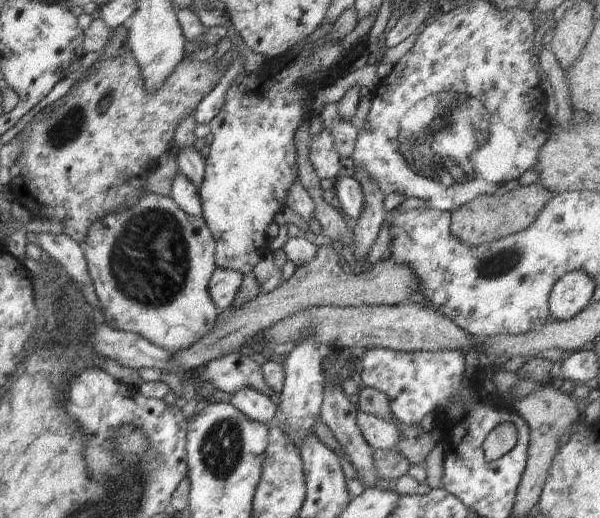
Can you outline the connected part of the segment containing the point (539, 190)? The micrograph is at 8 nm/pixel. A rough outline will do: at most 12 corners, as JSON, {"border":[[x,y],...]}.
{"border":[[539,183],[451,213],[467,246],[526,230],[555,194]]}

